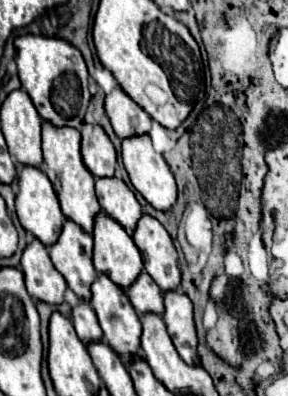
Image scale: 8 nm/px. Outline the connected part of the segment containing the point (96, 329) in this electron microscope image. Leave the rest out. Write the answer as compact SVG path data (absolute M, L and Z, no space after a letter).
M78 300L78 304L72 308L72 324L76 328L76 334L82 342L88 340L100 340L102 338L102 328L96 320L94 310L86 300Z

